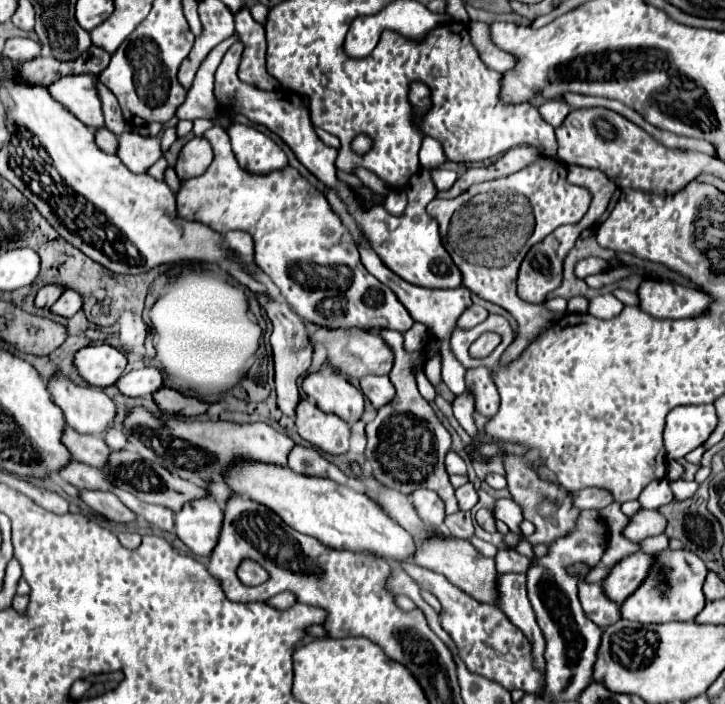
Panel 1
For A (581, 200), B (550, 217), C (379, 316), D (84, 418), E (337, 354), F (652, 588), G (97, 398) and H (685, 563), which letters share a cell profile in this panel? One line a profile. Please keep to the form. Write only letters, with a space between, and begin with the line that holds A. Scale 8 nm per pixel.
A B
C
D G
E
F H

